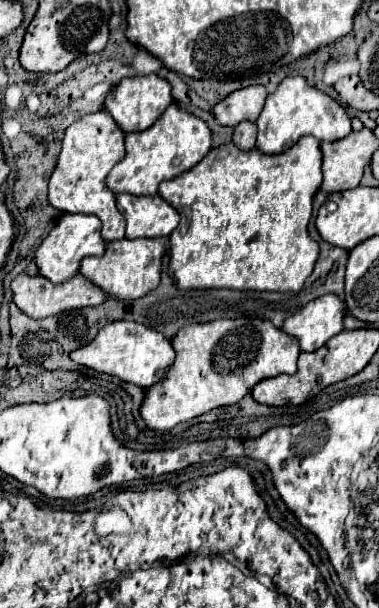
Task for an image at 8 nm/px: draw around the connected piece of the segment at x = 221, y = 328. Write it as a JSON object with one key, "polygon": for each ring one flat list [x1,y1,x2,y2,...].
{"polygon":[[222,318,206,324,188,324,176,332,172,338,172,348,176,358,168,370,168,374,146,390,144,400,140,404,140,414,148,428,152,430,172,430,180,422,188,422,196,416,202,416,220,406,232,406,240,402,252,388,266,378,274,378,280,374,294,374,296,360,300,354,298,342,290,338,280,328,272,326,270,320,260,318]]}

